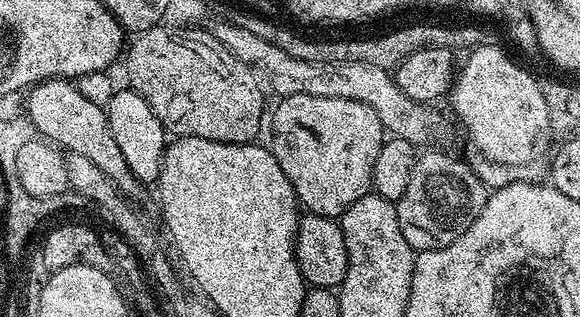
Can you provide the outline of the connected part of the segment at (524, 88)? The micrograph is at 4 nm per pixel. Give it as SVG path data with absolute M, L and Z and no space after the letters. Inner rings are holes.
M496 44L476 46L462 59L454 83L449 91L450 113L455 113L454 121L463 125L467 142L471 147L465 155L471 171L491 190L500 190L509 184L533 182L543 177L549 170L549 150L547 154L547 129L551 126L551 106L539 88L539 82L523 66L518 66L501 47Z

